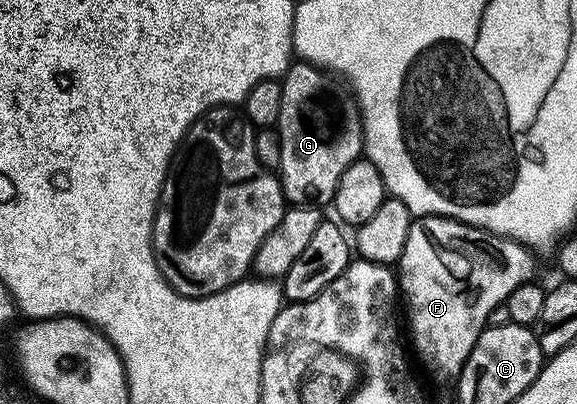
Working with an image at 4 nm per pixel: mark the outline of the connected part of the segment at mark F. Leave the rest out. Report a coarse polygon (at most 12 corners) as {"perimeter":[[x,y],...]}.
{"perimeter":[[442,215],[412,222],[397,278],[415,351],[461,377],[536,252]]}

